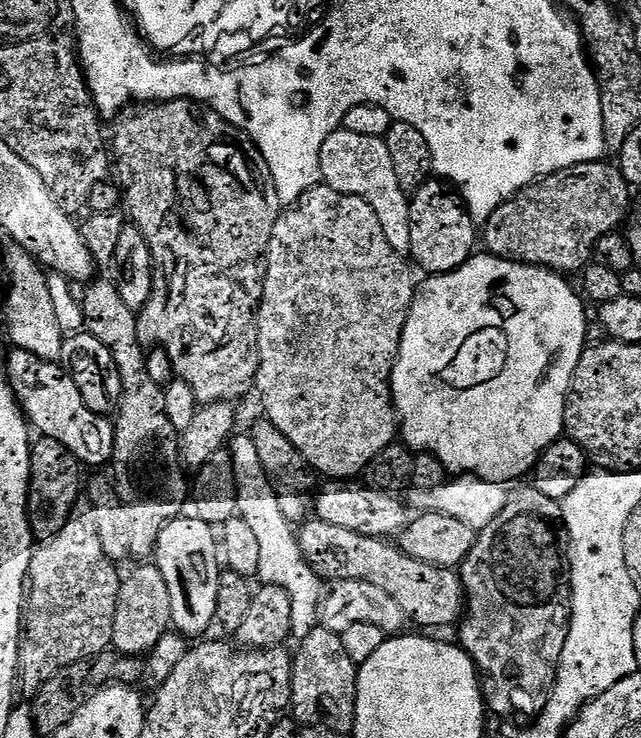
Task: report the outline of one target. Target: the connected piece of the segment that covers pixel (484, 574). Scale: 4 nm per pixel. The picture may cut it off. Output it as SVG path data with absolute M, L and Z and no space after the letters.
M535 486L527 487L509 495L502 514L478 533L470 554L466 554L458 569L466 597L466 615L459 625L458 643L476 664L489 713L512 716L517 712L535 718L546 706L562 658L562 646L566 646L572 585L568 570L568 531L564 528L561 501L546 498Z

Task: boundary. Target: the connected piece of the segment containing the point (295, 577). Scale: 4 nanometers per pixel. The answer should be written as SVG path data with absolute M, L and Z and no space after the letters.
M237 435L230 444L236 471L236 510L239 519L244 520L246 526L250 526L254 550L258 554L255 575L260 576L261 585L273 584L289 595L292 599L291 631L297 637L302 637L317 627L322 581L302 558L300 541L293 525L288 524L286 518L282 518L280 496L272 489L275 488L273 481L269 480L262 461L258 459L258 450L254 447L251 435L239 436Z

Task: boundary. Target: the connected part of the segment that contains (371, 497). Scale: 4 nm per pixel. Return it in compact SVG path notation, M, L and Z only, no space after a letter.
M328 482L324 489L314 496L314 516L322 522L330 522L330 526L343 526L346 530L354 530L358 534L396 538L410 522L410 512L405 501L391 496L391 491L383 487L372 487L360 482Z

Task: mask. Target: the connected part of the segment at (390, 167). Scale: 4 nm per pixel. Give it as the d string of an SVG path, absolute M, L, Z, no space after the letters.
M341 126L320 148L320 178L334 190L351 192L374 206L390 246L398 253L410 253L410 196L402 190L398 174L394 174L394 158L390 158L387 139L350 134Z

